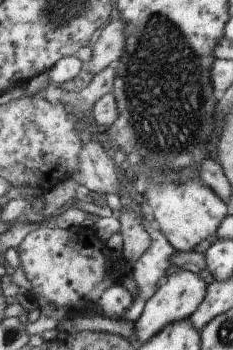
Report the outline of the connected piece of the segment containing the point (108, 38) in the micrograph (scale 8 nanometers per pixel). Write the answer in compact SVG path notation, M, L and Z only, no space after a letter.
M120 19L111 20L103 27L92 49L91 59L83 64L83 68L93 75L99 73L111 61L121 57L125 40L124 23Z

